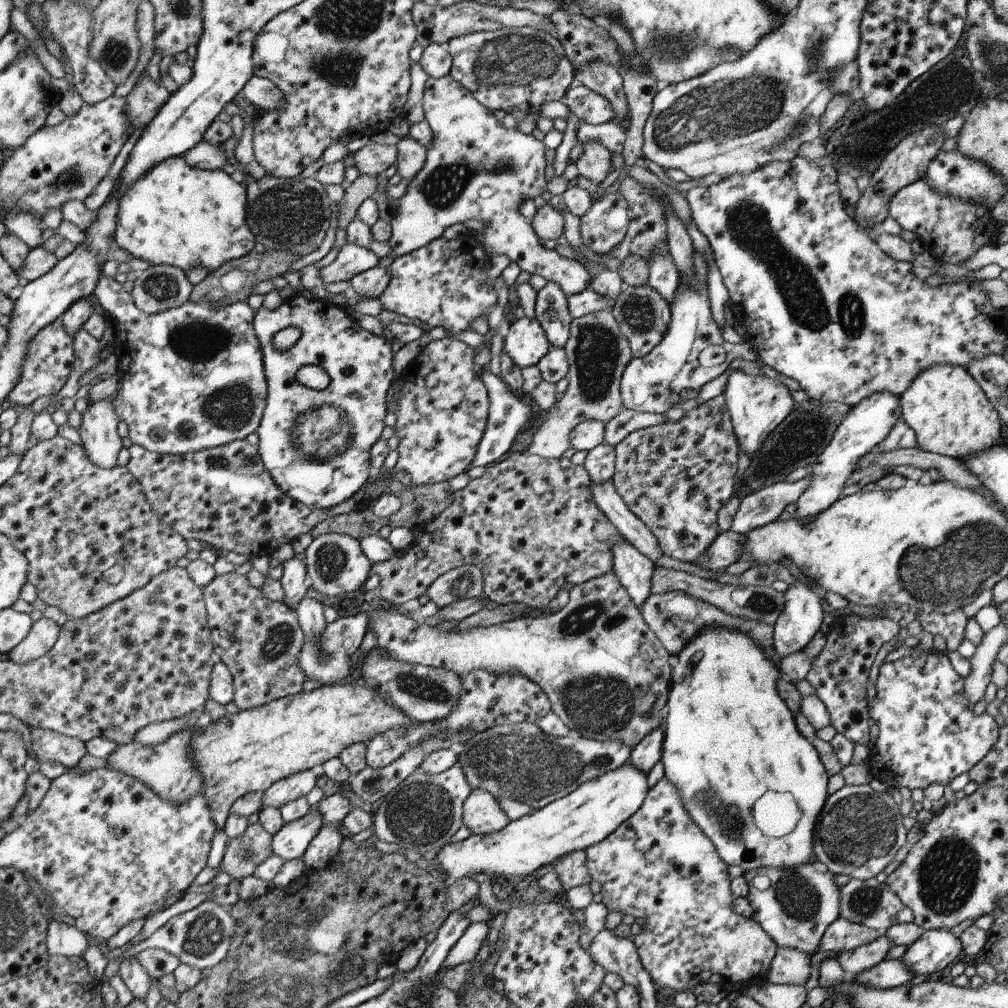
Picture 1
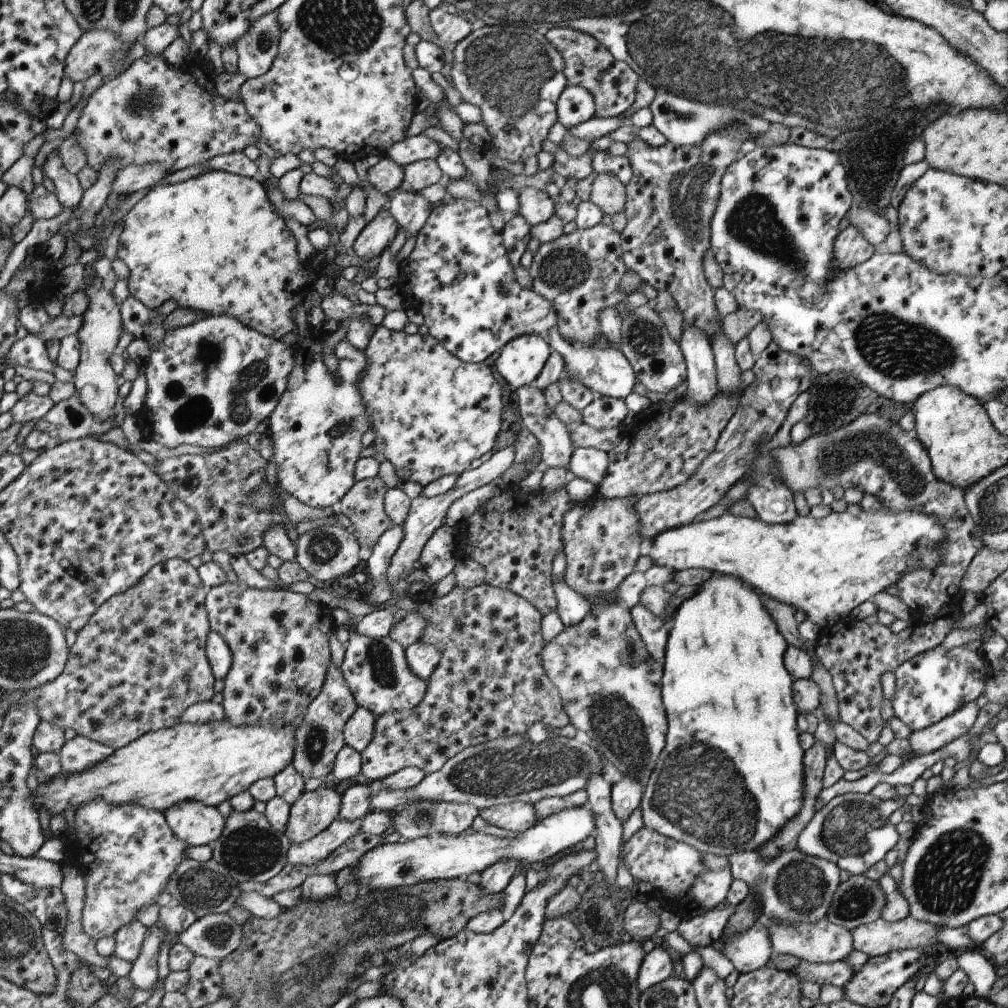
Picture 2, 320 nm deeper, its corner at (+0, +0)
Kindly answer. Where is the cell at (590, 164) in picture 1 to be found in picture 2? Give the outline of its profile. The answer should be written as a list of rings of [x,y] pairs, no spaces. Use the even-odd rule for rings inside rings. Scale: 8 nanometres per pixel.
[[[598,173],[592,183],[590,201],[612,217],[625,208],[625,185],[614,174]]]

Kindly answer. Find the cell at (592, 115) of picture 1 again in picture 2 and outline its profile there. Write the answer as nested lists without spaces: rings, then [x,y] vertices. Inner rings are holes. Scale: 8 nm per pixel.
[[[566,86],[557,102],[557,120],[568,130],[592,120],[595,116],[594,96],[582,86]]]

